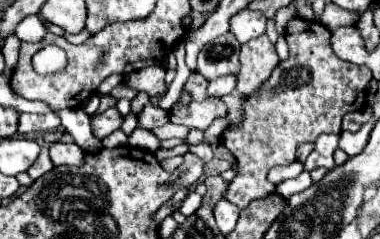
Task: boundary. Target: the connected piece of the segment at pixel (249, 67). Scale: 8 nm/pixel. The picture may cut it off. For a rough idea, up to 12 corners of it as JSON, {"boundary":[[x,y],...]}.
{"boundary":[[266,35],[242,45],[240,97],[258,93],[278,55]]}

